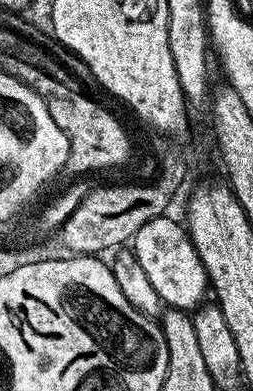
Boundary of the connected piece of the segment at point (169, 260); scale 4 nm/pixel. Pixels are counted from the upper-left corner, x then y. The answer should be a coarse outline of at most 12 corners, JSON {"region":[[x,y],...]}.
{"region":[[164,214],[133,250],[162,302],[190,312],[207,274],[186,226]]}

